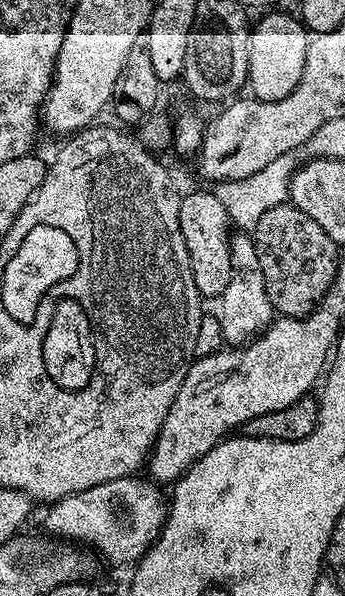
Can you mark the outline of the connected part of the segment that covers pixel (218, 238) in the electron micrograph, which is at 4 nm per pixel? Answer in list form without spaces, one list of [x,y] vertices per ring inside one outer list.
[[[198,189],[195,193],[183,196],[180,200],[180,231],[184,235],[184,243],[188,247],[188,259],[192,263],[192,279],[196,279],[198,293],[203,299],[218,299],[229,279],[232,278],[232,255],[230,254],[230,238],[232,226],[228,211],[220,199],[216,199],[213,191],[206,193]]]

